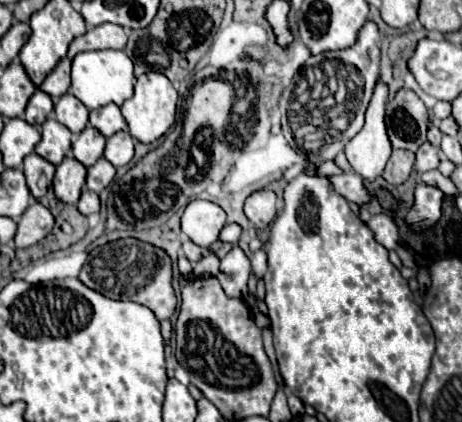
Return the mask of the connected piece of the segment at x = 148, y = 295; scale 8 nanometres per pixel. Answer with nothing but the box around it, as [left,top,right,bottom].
[79,238,177,320]

